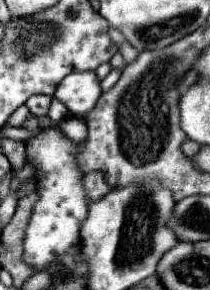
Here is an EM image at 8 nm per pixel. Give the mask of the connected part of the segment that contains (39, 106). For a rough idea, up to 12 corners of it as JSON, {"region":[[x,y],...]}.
{"region":[[32,95],[26,101],[34,115],[48,115],[52,97]]}

